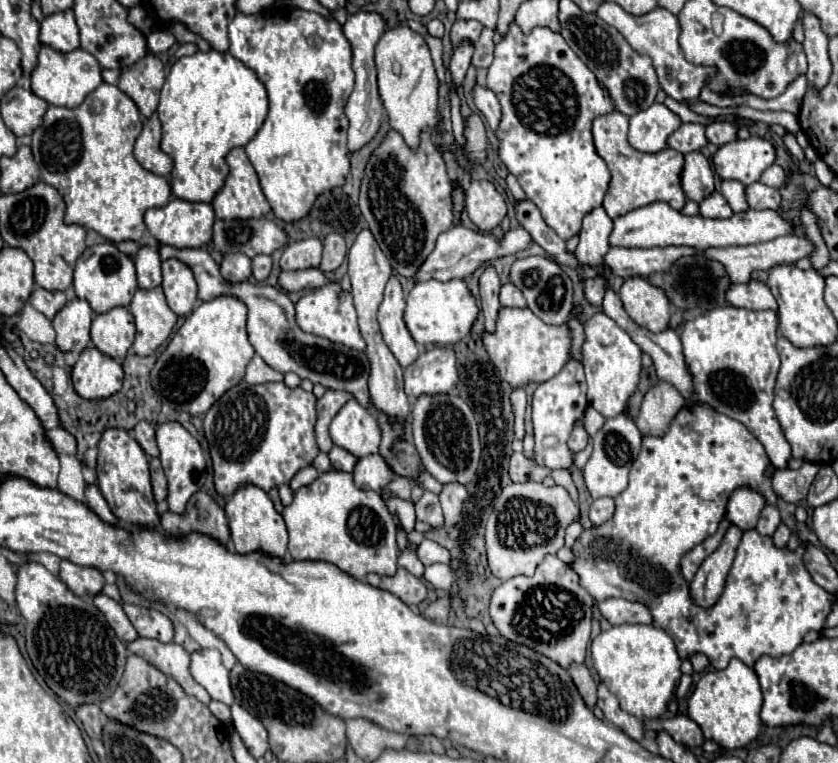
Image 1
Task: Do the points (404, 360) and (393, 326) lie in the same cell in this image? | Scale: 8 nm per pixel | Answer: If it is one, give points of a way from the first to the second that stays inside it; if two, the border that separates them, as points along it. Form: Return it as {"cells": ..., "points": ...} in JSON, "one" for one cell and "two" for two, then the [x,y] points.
{"cells":"one","points":[[397,341]]}

